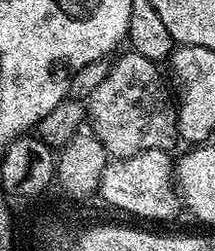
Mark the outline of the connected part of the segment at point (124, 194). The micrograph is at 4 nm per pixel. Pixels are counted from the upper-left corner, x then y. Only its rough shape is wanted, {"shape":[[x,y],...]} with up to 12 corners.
{"shape":[[167,150],[109,161],[98,191],[116,210],[164,218],[178,206]]}

